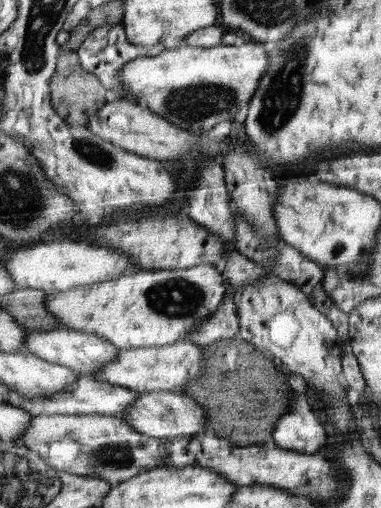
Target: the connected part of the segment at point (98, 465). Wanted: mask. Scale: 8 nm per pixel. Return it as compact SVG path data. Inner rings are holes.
M107 414L34 416L27 424L16 445L26 447L29 451L40 455L40 459L44 459L54 470L86 478L100 479L112 485L135 478L135 475L144 474L151 469L160 468L166 460L162 439L134 432L123 421L122 417Z

